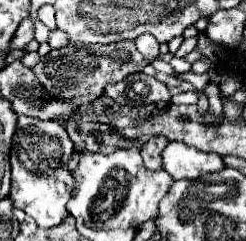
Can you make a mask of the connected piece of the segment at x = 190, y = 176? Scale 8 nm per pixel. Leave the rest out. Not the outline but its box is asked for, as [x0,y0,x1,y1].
[162,142,226,180]

